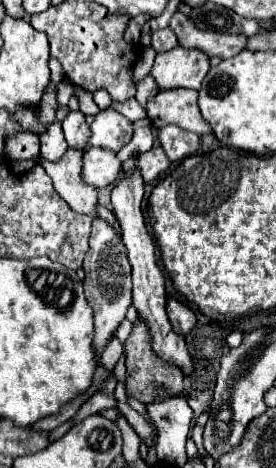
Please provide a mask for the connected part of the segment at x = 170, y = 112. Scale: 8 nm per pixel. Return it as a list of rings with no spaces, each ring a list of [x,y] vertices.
[[[160,89],[146,105],[154,127],[178,125],[196,135],[210,133],[210,125],[202,119],[198,109],[198,91],[192,89]]]

